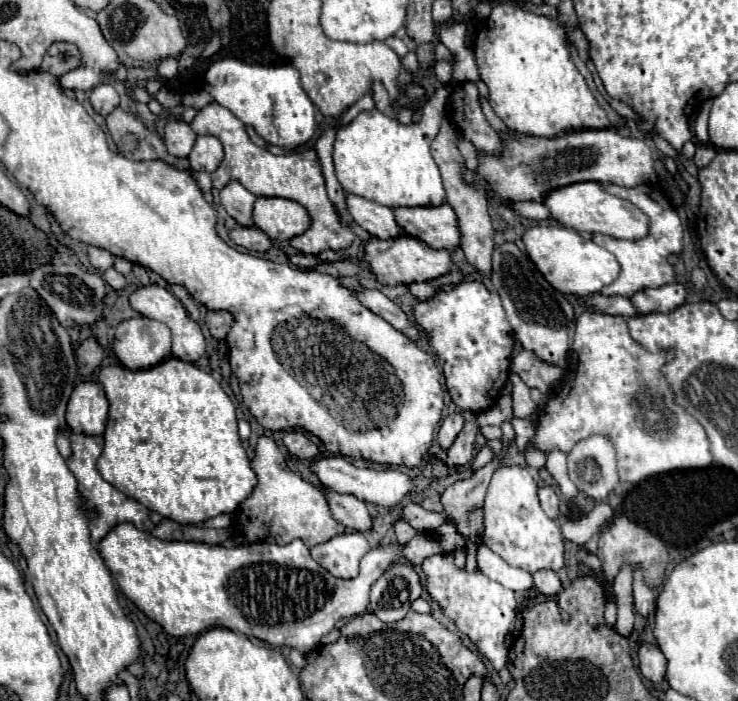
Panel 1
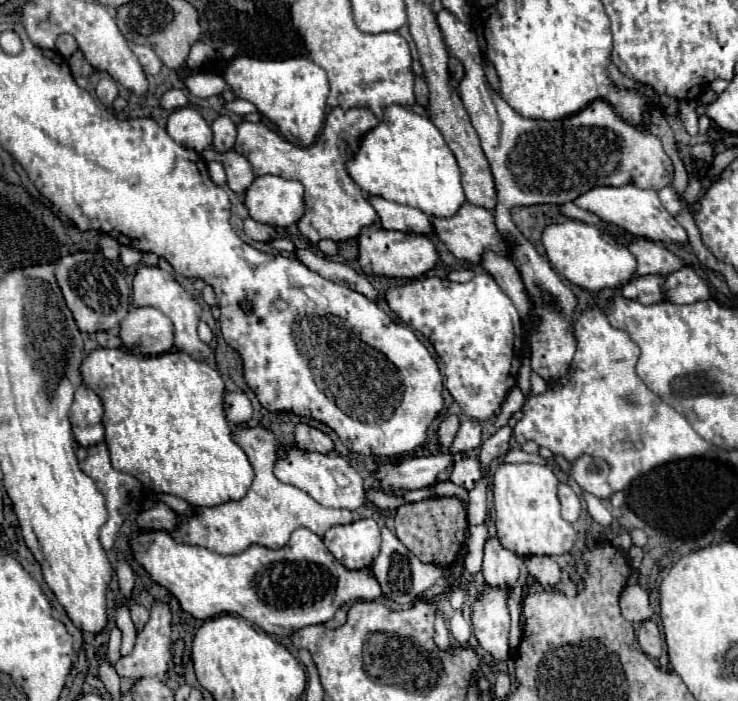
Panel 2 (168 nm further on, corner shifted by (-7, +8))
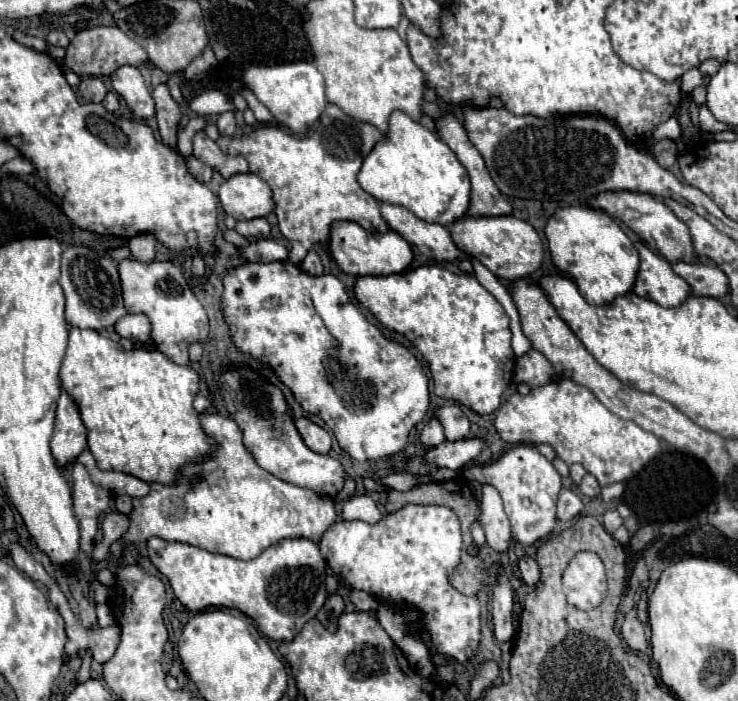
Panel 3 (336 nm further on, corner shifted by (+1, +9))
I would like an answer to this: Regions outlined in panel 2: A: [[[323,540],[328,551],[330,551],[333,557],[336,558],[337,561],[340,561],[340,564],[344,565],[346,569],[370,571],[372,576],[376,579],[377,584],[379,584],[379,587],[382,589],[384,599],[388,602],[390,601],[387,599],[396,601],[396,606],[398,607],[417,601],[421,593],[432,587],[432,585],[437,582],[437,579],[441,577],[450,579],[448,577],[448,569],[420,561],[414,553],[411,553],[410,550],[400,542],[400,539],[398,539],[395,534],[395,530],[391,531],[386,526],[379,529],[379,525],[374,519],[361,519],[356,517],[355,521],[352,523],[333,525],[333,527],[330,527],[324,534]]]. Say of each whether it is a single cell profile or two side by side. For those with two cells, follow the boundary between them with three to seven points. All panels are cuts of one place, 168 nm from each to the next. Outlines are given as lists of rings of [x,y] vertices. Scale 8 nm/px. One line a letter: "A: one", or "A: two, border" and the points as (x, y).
A: two, border (380, 529), (380, 548), (369, 568), (370, 570)

